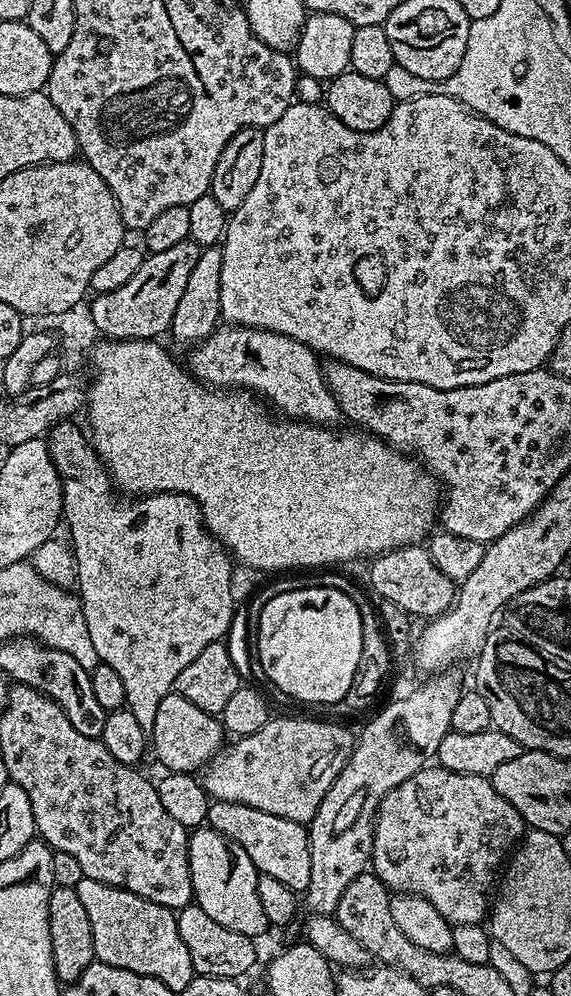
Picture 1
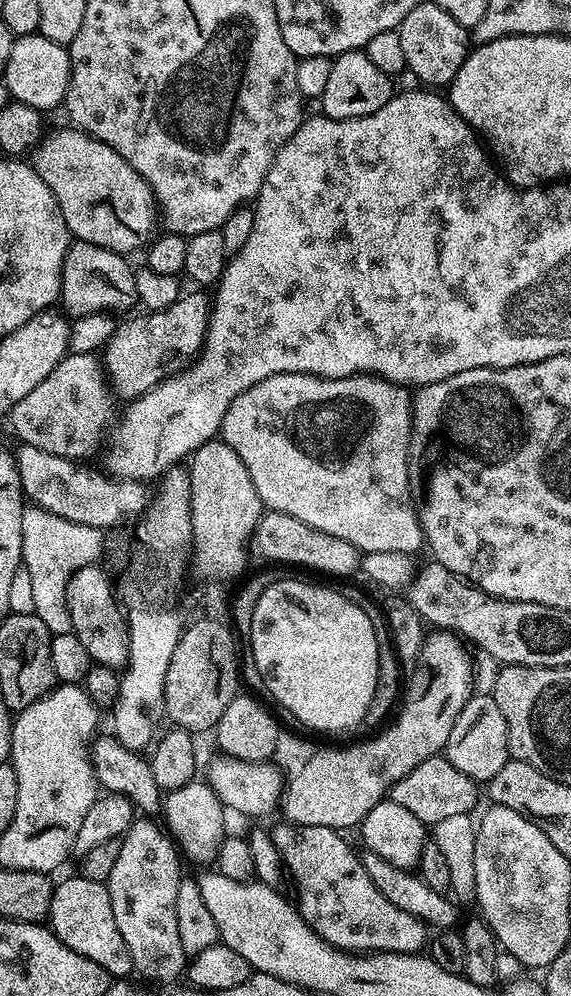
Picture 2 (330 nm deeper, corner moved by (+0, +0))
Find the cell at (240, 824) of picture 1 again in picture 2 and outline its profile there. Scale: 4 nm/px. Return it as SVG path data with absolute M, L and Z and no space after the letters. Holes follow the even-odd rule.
M326 826L283 827L271 829L272 841L280 852L287 875L292 875L296 883L295 907L325 943L351 954L420 954L425 951L430 940L429 926L382 896L370 880L370 874L366 874L357 849L352 849L337 829Z

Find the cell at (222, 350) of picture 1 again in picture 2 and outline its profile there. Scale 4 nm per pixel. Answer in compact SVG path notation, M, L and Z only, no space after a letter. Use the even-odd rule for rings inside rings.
M283 372L274 374L238 394L234 402L230 402L230 410L226 410L226 418L220 424L220 436L225 444L246 462L246 470L250 470L250 482L254 482L254 490L258 490L258 498L265 509L282 514L290 514L298 518L298 522L306 522L314 530L322 530L326 534L334 534L334 538L342 538L350 542L361 553L374 550L390 550L391 552L407 552L416 554L420 547L425 547L426 533L422 530L420 519L416 516L416 506L412 498L412 483L408 473L408 447L412 441L412 410L414 396L405 385L395 384L375 374L361 374L331 380L321 376L311 376L301 372Z

